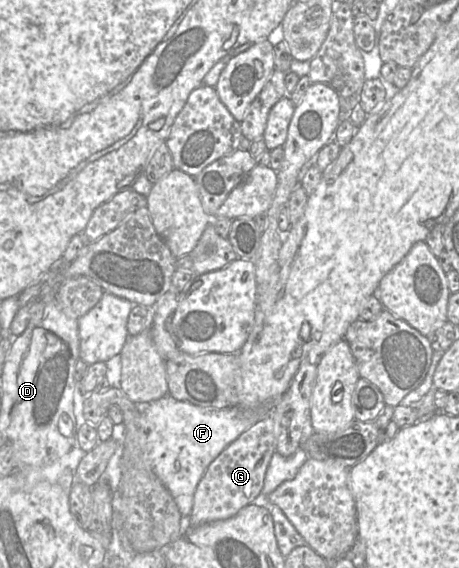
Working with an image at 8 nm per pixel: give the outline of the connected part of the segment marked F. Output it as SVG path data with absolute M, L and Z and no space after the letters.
M170 394L140 406L139 442L150 455L153 471L172 495L180 514L190 516L198 483L208 466L244 431L269 416L272 408L233 406L226 408L203 407L189 401L180 401Z

